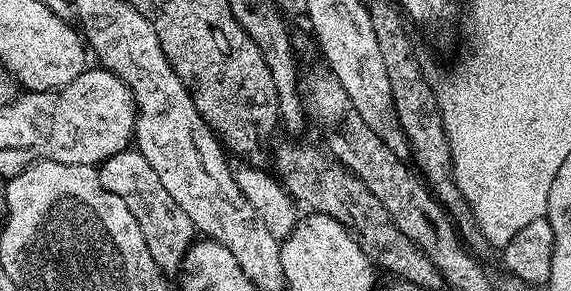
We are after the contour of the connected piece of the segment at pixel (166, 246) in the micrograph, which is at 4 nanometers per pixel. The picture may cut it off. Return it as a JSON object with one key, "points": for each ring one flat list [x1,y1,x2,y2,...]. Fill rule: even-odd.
{"points":[[129,148,101,162,98,169,102,188,106,188,106,192,114,192,114,196,119,196,121,200,126,200,126,208,134,212,134,220,138,220,142,236,146,236,146,248,150,248,150,256,154,256,165,275,175,275,194,243,194,227,190,216,186,216,186,212,174,204,174,196,162,188,162,180,158,180,154,168,150,168,150,160,146,160,146,156,142,156,139,150]]}

